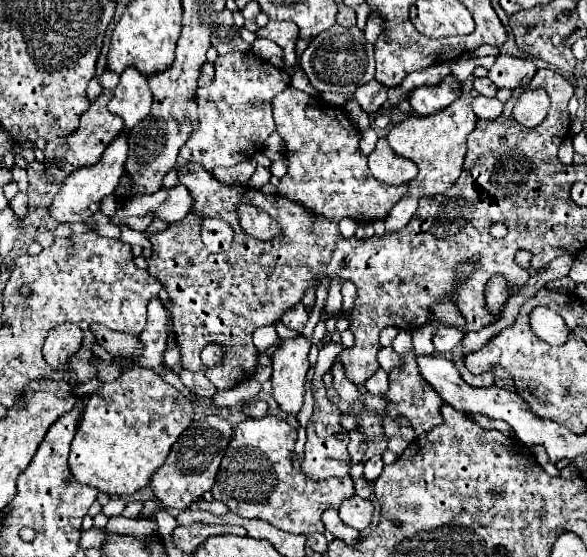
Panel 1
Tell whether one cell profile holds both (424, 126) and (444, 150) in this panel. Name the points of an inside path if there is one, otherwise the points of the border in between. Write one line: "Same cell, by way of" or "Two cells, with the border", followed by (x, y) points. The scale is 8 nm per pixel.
Same cell, by way of (433, 138)

